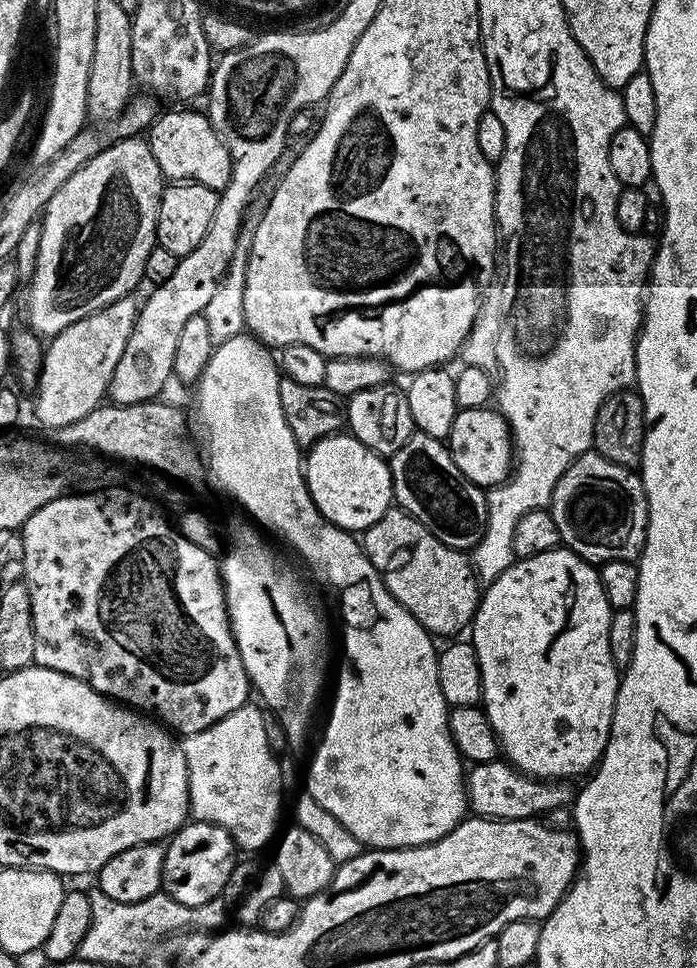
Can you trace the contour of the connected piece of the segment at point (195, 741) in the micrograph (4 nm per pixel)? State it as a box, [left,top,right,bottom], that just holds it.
[183,702,282,850]

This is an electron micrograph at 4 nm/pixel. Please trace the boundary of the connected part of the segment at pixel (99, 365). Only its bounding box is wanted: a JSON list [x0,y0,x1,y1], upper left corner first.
[36,294,138,430]

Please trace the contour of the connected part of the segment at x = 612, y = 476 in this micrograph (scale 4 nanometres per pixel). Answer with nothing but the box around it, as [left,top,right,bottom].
[550,450,648,566]

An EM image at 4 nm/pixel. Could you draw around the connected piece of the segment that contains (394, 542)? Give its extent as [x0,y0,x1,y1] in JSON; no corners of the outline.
[362,506,482,638]

